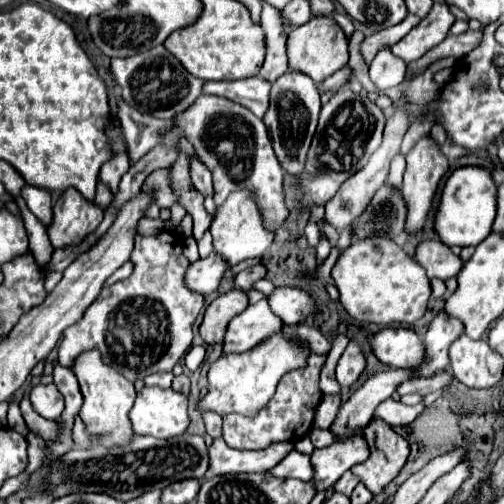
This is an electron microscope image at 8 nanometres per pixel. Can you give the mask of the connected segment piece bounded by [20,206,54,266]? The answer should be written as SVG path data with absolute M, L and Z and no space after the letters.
M20 206L20 212L22 212L22 220L24 220L28 234L30 234L30 252L32 252L38 266L46 266L52 258L52 252L54 252L52 244L48 242L46 226L34 214L30 214L30 210L26 206Z

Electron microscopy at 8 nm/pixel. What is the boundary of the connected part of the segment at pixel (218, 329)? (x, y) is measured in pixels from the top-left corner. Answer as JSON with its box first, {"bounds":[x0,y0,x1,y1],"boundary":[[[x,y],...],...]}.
{"bounds":[200,290,248,344],"boundary":[[[228,290],[226,294],[218,296],[204,312],[202,324],[200,324],[200,336],[206,344],[222,342],[226,326],[232,316],[240,314],[248,306],[248,296],[244,290]]]}

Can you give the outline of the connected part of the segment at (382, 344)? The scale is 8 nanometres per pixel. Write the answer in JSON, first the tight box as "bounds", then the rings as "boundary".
{"bounds":[372,328,424,368],"boundary":[[[384,328],[372,336],[372,352],[376,358],[390,368],[408,368],[420,362],[420,354],[424,354],[424,346],[420,346],[420,336],[408,328]]]}

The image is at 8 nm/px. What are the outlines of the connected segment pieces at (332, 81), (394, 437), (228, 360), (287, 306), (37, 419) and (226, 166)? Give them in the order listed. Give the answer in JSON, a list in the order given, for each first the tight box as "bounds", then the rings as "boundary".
[{"bounds":[320,68,350,92],"boundary":[[[342,68],[338,70],[336,74],[332,74],[330,78],[326,78],[322,84],[320,84],[320,90],[322,92],[338,92],[346,82],[350,80],[350,68]]]},{"bounds":[352,420,410,494],"boundary":[[[372,420],[364,428],[364,438],[370,446],[370,458],[368,462],[352,466],[352,474],[356,474],[372,494],[380,494],[400,474],[410,456],[410,446],[382,420]]]},{"bounds":[200,330,310,416],"boundary":[[[282,330],[260,342],[260,346],[248,350],[248,354],[228,354],[220,356],[208,372],[208,394],[200,400],[200,410],[214,410],[220,416],[238,412],[252,416],[260,406],[272,398],[278,380],[298,368],[304,368],[310,356],[310,346],[298,338],[288,338]]]},{"bounds":[268,286,314,324],"boundary":[[[278,286],[270,296],[268,304],[272,312],[286,324],[298,324],[304,322],[310,314],[314,314],[314,302],[312,298],[300,290],[300,288],[290,288],[290,286]]]},{"bounds":[20,398,58,442],"boundary":[[[22,398],[22,400],[20,400],[20,410],[22,410],[22,416],[24,416],[24,420],[26,420],[26,424],[28,424],[28,428],[30,428],[32,432],[40,434],[46,442],[56,438],[58,424],[52,422],[52,420],[42,418],[40,414],[36,414],[36,410],[32,410],[32,404],[28,402],[28,398]]]},{"bounds":[176,94,288,232],"boundary":[[[202,94],[196,98],[196,106],[190,106],[184,114],[176,118],[178,128],[194,144],[196,156],[212,170],[214,176],[214,204],[222,206],[226,196],[234,190],[248,190],[256,202],[264,226],[276,232],[288,218],[288,208],[284,200],[284,170],[278,164],[268,130],[260,118],[256,118],[248,108],[220,96]]]}]

